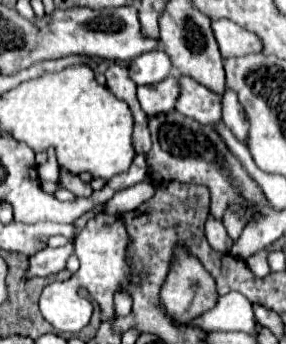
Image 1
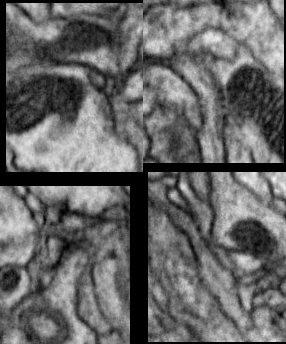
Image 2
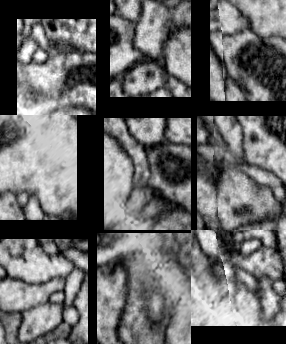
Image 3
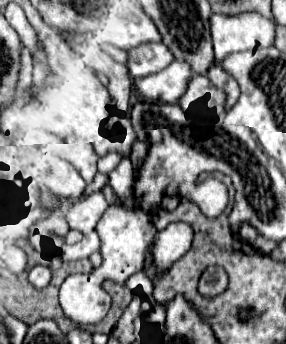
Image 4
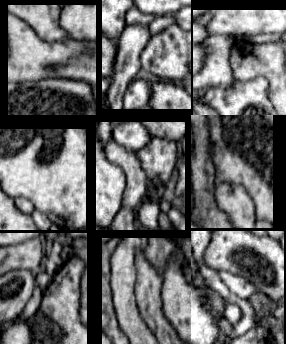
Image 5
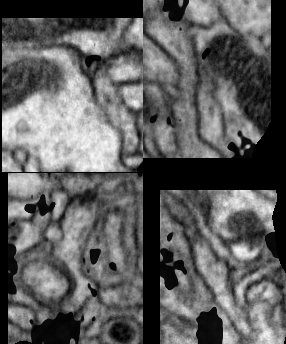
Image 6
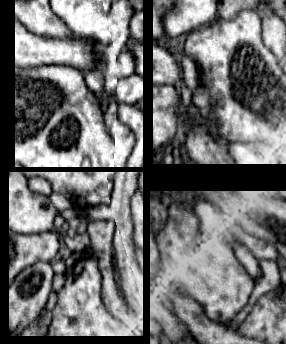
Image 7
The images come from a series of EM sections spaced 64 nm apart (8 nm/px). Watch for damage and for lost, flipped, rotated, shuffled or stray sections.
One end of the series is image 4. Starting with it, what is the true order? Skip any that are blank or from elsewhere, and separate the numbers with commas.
4, 1, 3, 6, 2, 5, 7

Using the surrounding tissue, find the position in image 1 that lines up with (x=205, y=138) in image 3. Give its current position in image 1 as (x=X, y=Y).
(x=211, y=113)

